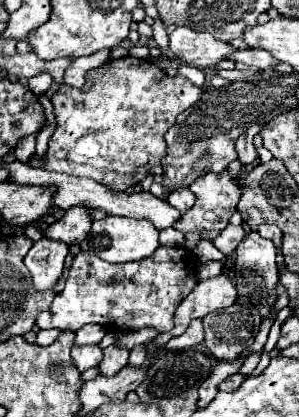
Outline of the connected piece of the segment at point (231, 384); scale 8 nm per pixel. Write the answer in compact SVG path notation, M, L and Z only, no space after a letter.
M241 373L231 375L231 377L227 377L227 379L219 385L219 391L235 391L235 389L239 389L239 385L241 385L245 379L247 379L247 375L241 375Z

